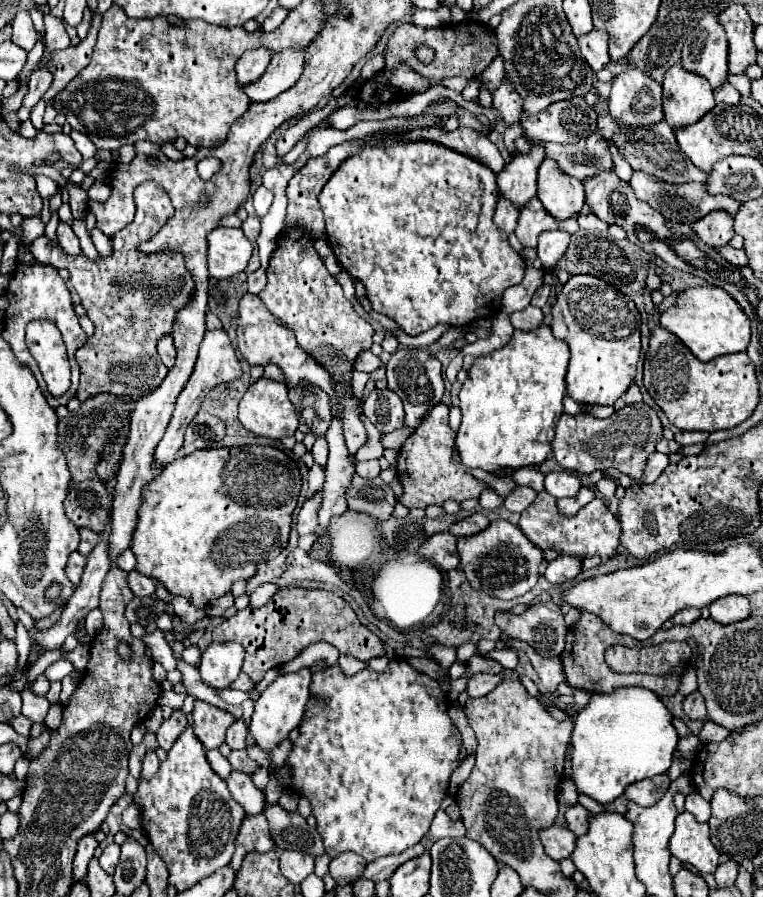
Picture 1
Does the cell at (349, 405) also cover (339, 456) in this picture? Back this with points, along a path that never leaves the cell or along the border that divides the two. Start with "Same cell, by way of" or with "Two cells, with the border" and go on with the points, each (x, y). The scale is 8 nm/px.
Two cells, with the border (339, 414), (342, 417), (343, 435), (345, 438), (345, 443), (351, 455)

